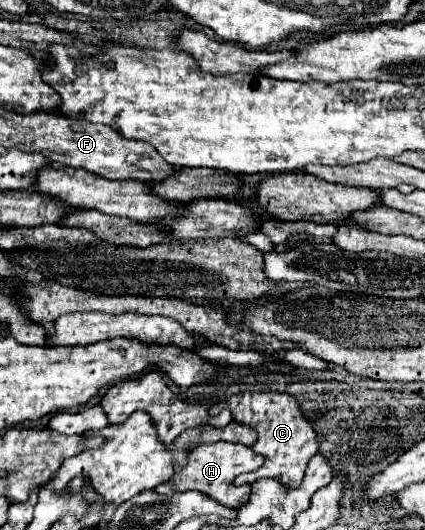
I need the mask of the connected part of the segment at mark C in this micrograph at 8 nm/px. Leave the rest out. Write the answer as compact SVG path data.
M243 392L243 394L231 396L225 404L213 406L209 414L215 416L223 408L231 410L235 422L249 426L257 432L257 442L251 448L253 452L265 458L265 462L257 470L237 476L233 484L241 486L241 484L251 484L259 478L277 478L287 488L297 488L303 480L307 462L317 452L317 440L315 440L313 424L303 420L303 412L299 410L299 404L295 402L295 398L287 394L277 394L277 392Z

